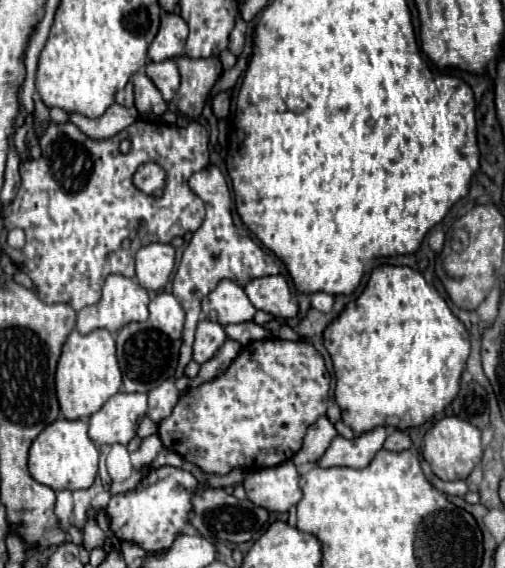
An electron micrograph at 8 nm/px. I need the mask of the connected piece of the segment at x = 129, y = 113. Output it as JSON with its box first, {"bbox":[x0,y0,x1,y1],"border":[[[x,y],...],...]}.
{"bbox":[69,103,139,141],"border":[[[113,103],[105,115],[97,117],[97,119],[89,119],[85,115],[73,113],[69,115],[69,121],[73,121],[73,125],[77,125],[85,135],[93,137],[95,141],[103,141],[109,137],[115,137],[121,129],[127,129],[131,123],[135,123],[139,117],[137,109],[127,109],[121,107],[119,103]]]}

